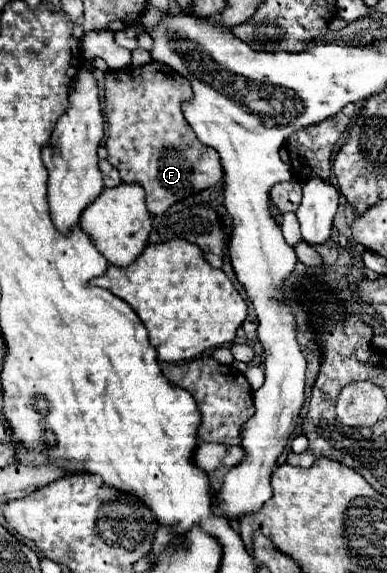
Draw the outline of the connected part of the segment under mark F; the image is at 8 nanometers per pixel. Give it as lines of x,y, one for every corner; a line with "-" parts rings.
151,61
147,65
135,67
127,65
113,75
105,77
105,113
109,121
109,135
107,135
107,151
109,163
117,167
121,179
125,183
141,183
145,189
147,209
151,215
163,215
173,203
187,199
189,195
211,189
223,179
223,169
219,163
219,153
207,145
203,145
193,129
189,127
187,119
181,113
181,101
191,97
191,85
185,77
177,71
169,69
163,63

